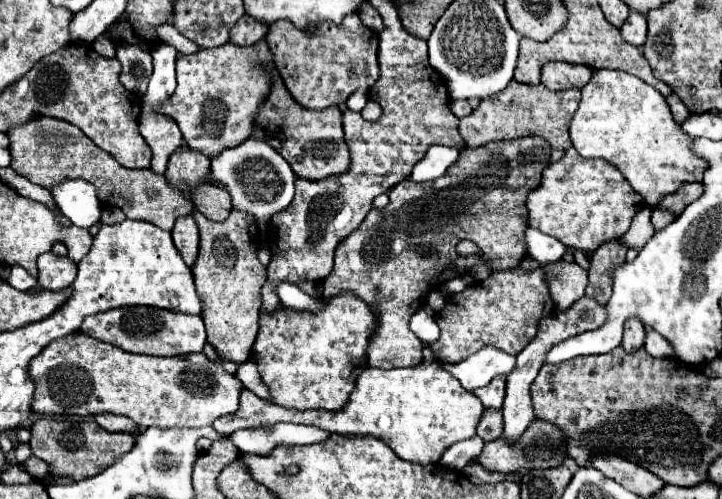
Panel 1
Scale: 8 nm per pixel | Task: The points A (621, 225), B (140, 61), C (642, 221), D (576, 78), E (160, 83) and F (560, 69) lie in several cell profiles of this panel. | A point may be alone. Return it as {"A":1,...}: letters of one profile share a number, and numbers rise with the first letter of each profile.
{"A":1,"B":2,"C":3,"D":4,"E":5,"F":4}

